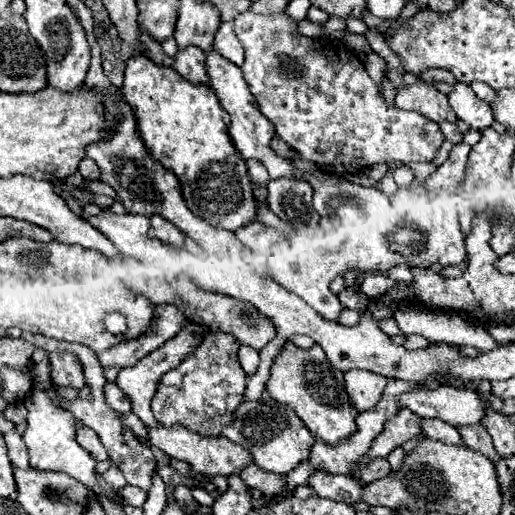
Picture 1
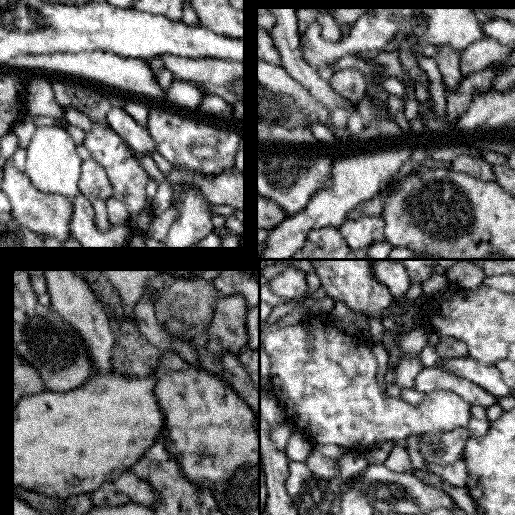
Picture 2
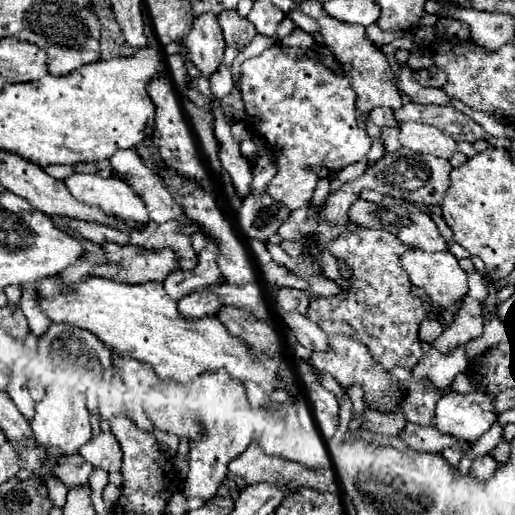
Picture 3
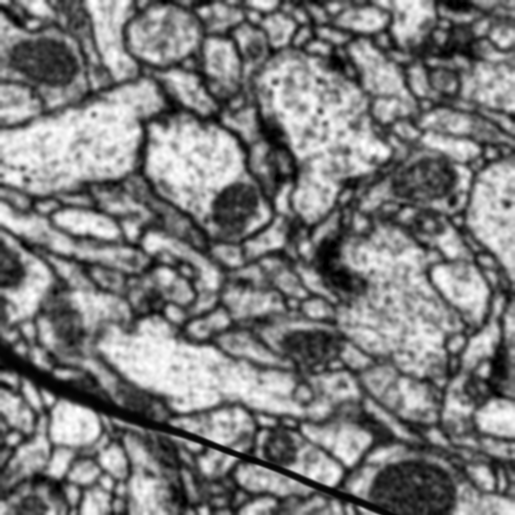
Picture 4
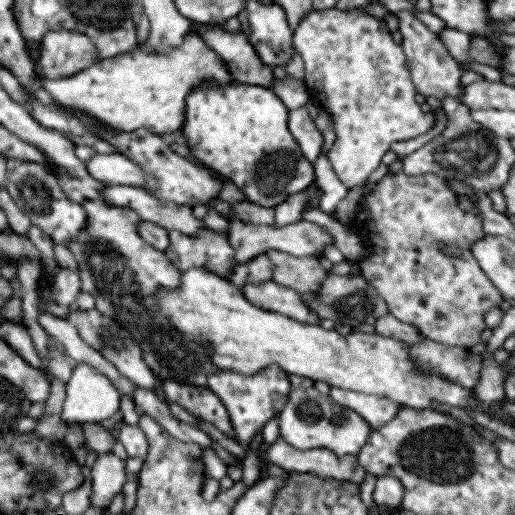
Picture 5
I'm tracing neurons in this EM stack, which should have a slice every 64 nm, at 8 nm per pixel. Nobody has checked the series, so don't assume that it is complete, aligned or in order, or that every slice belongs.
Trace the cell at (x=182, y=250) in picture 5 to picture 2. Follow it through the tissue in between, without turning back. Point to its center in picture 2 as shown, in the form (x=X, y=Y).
(x=162, y=0)

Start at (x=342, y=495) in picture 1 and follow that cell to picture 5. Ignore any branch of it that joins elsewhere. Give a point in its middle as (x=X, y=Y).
(x=388, y=491)

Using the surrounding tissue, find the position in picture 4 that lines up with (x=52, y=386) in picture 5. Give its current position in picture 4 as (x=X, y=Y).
(x=35, y=409)

